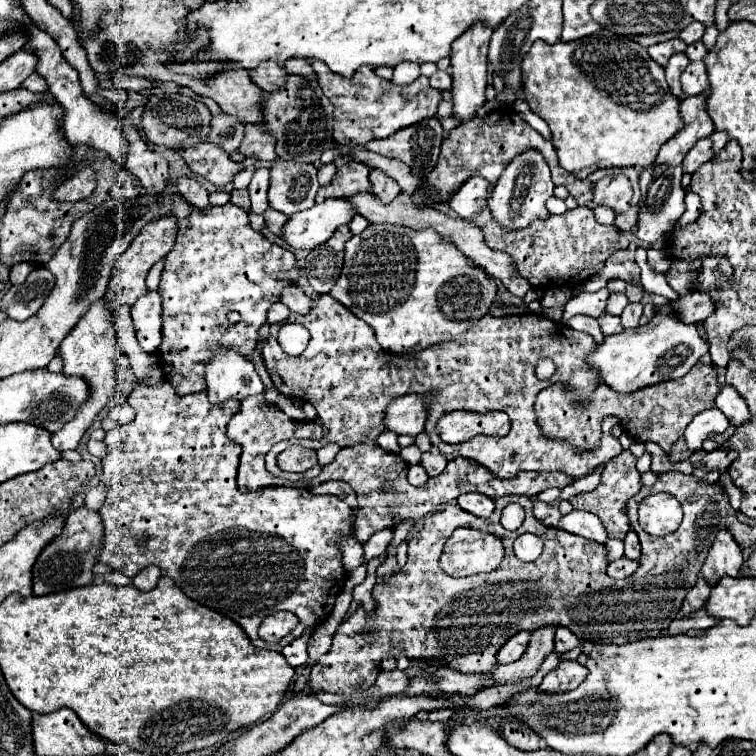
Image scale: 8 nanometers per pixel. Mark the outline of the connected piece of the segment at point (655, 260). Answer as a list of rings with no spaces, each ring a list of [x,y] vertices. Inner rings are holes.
[[[653,248],[647,250],[649,266],[651,266],[655,272],[661,272],[661,274],[669,268],[669,260],[667,260],[667,256],[665,256],[663,252],[665,252],[665,250],[653,250]]]

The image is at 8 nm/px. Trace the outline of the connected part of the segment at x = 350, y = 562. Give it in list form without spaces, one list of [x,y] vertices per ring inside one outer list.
[[[345,536],[343,544],[341,544],[341,554],[343,554],[343,566],[347,568],[347,572],[353,572],[357,566],[363,564],[361,544],[351,536]]]

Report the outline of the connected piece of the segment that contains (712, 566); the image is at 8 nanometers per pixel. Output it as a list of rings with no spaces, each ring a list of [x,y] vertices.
[[[721,530],[703,564],[703,570],[701,570],[703,580],[707,580],[709,586],[715,586],[717,580],[723,576],[737,578],[741,566],[743,566],[741,548],[737,546],[737,542],[729,532]]]

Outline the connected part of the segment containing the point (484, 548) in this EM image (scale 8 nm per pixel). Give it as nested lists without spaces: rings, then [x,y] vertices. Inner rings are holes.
[[[457,528],[441,554],[441,570],[449,576],[471,576],[495,570],[503,560],[503,544],[497,536]]]

